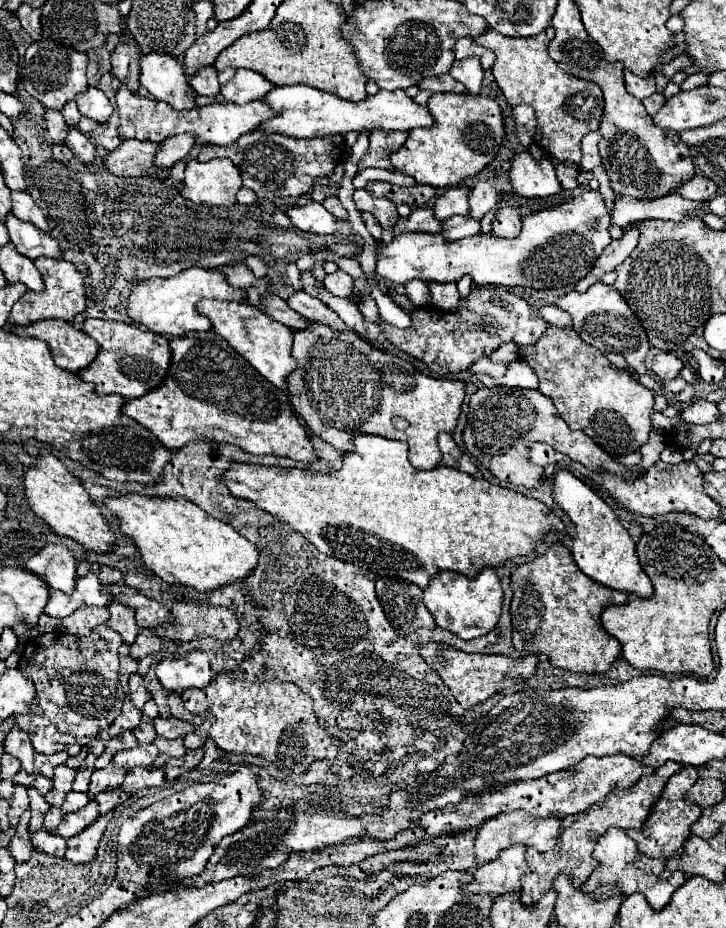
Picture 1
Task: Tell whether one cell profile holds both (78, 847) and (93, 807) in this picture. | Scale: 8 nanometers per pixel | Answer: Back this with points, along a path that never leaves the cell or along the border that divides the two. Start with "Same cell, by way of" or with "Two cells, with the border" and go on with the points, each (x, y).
Two cells, with the border (68, 840), (77, 835), (77, 833), (80, 833), (85, 827), (91, 825), (91, 823), (94, 823), (100, 814)

